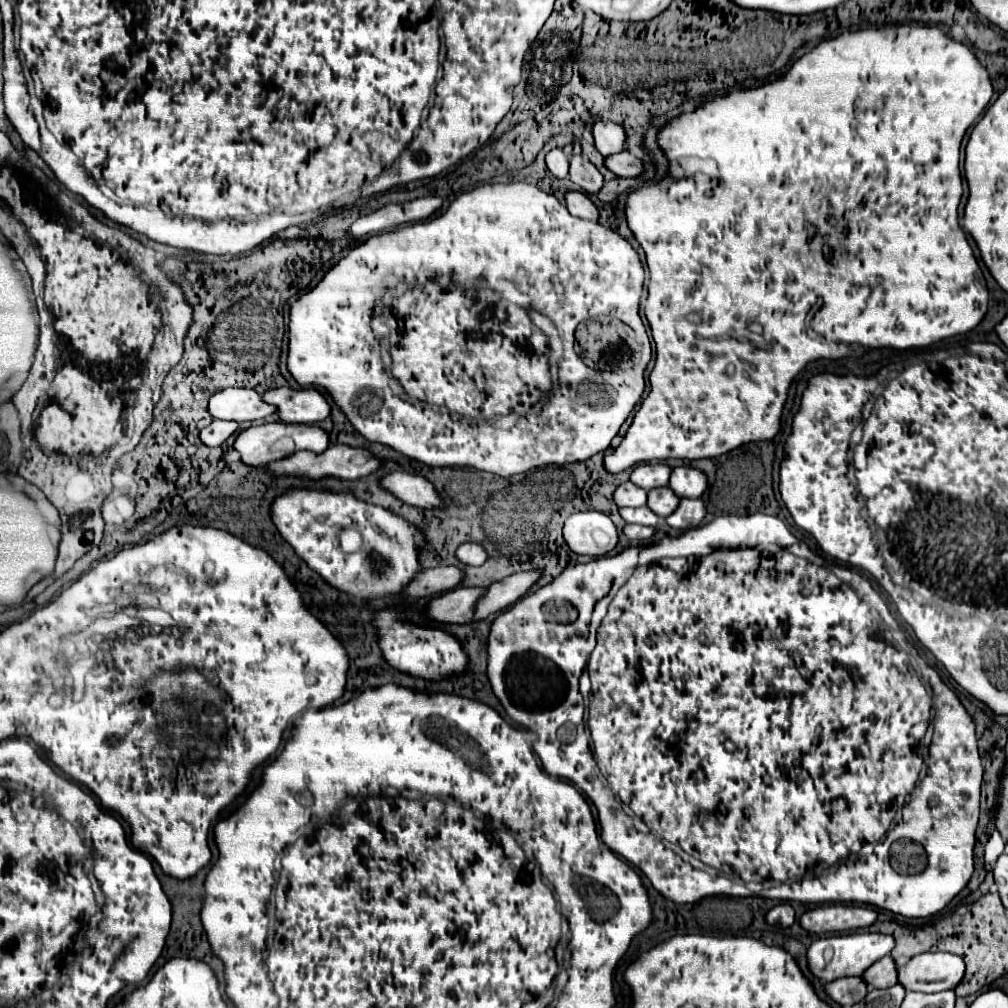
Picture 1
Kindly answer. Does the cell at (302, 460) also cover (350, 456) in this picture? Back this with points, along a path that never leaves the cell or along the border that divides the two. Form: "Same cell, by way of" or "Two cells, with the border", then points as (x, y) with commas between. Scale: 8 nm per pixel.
Same cell, by way of (346, 456)

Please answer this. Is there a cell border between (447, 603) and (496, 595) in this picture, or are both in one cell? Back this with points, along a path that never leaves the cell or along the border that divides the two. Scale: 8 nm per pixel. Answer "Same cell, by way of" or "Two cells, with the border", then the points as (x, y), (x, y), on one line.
Two cells, with the border (474, 620), (476, 608), (478, 607), (479, 601), (486, 595), (488, 586)

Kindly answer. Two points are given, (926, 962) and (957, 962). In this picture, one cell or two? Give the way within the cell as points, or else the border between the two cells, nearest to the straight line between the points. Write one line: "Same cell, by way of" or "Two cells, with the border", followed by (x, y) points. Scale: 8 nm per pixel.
Same cell, by way of (941, 968)

